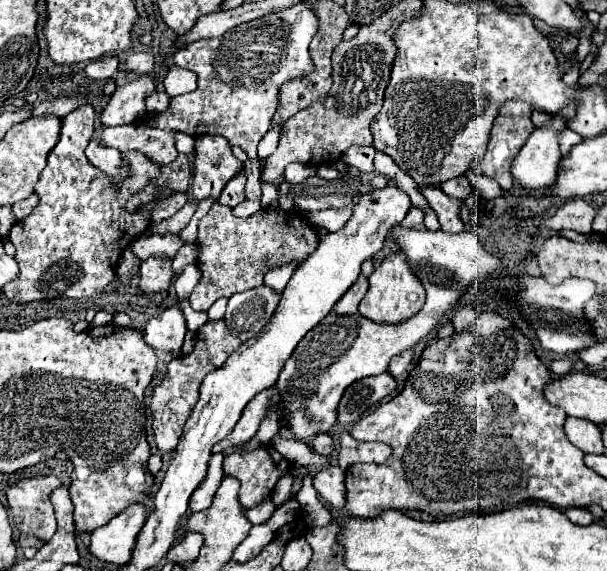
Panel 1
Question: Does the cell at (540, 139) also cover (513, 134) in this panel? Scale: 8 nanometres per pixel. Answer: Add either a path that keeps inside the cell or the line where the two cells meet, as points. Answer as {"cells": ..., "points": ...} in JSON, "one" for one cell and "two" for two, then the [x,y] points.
{"cells":"two","points":[[514,182],[509,166],[512,165],[515,157],[517,157],[522,146],[527,142],[535,127]]}

